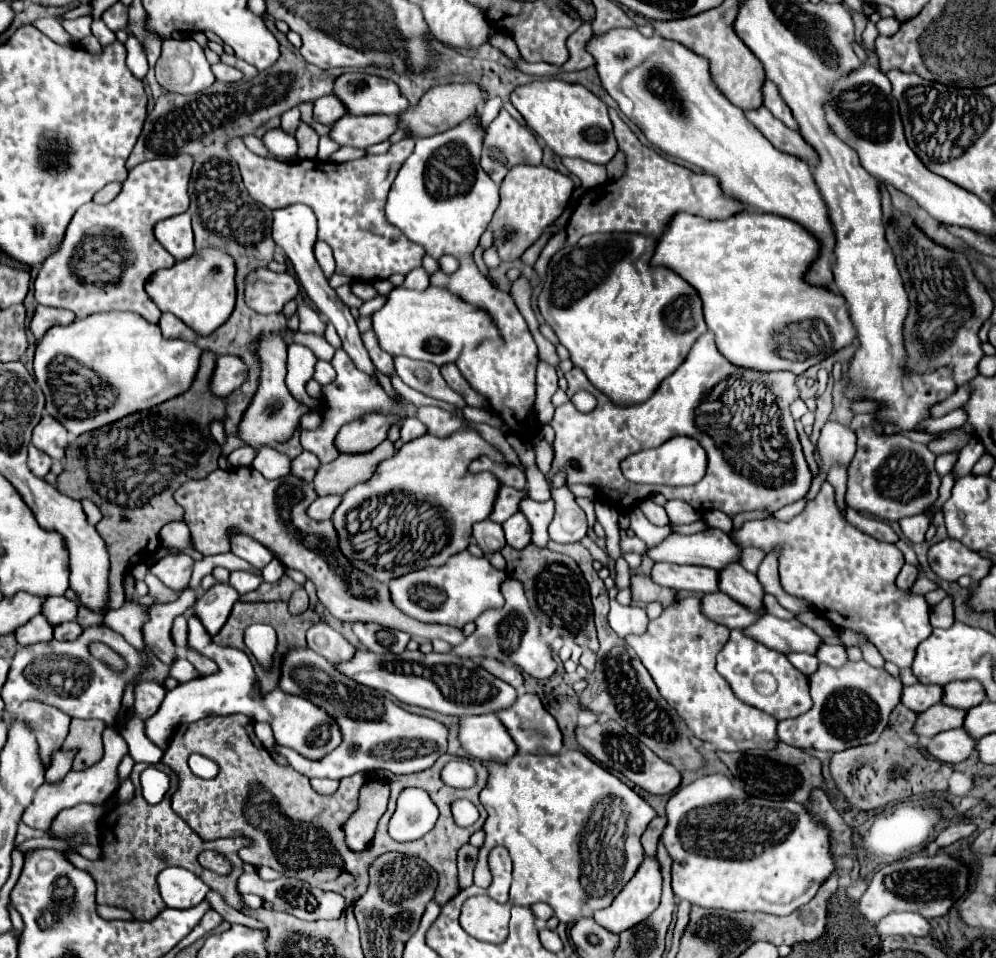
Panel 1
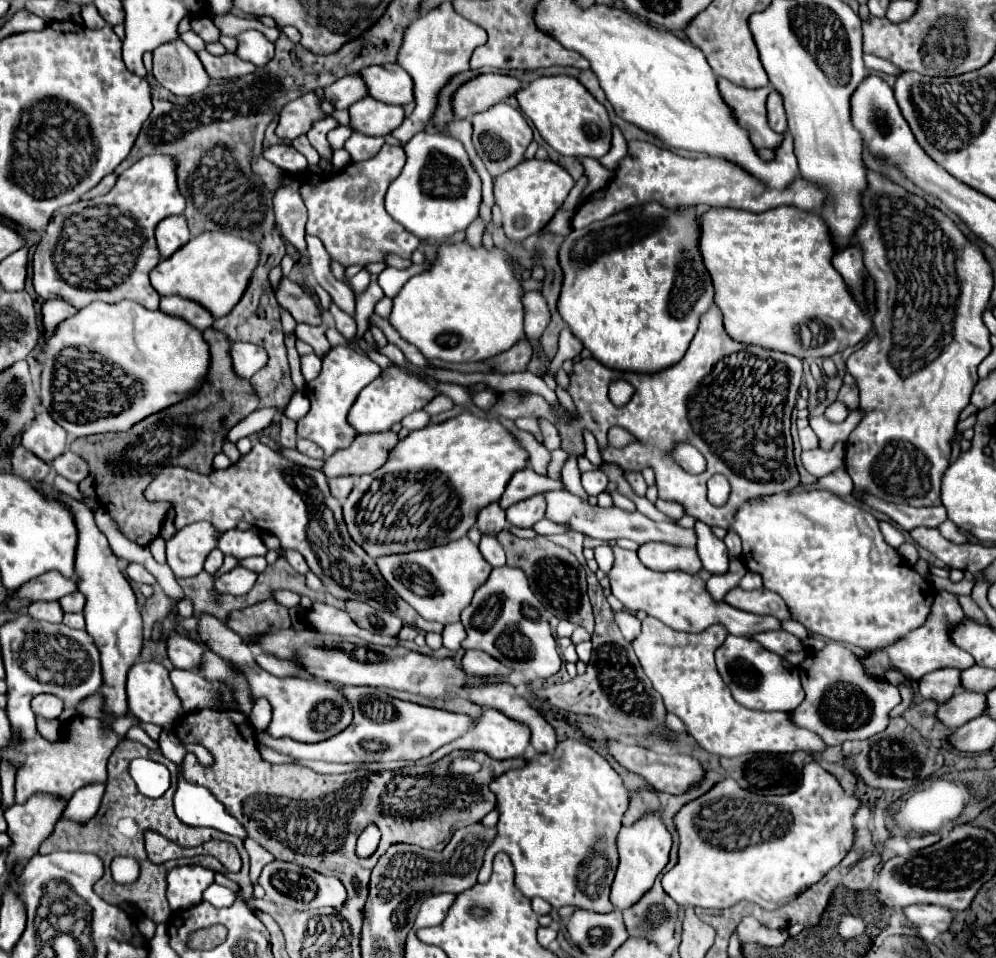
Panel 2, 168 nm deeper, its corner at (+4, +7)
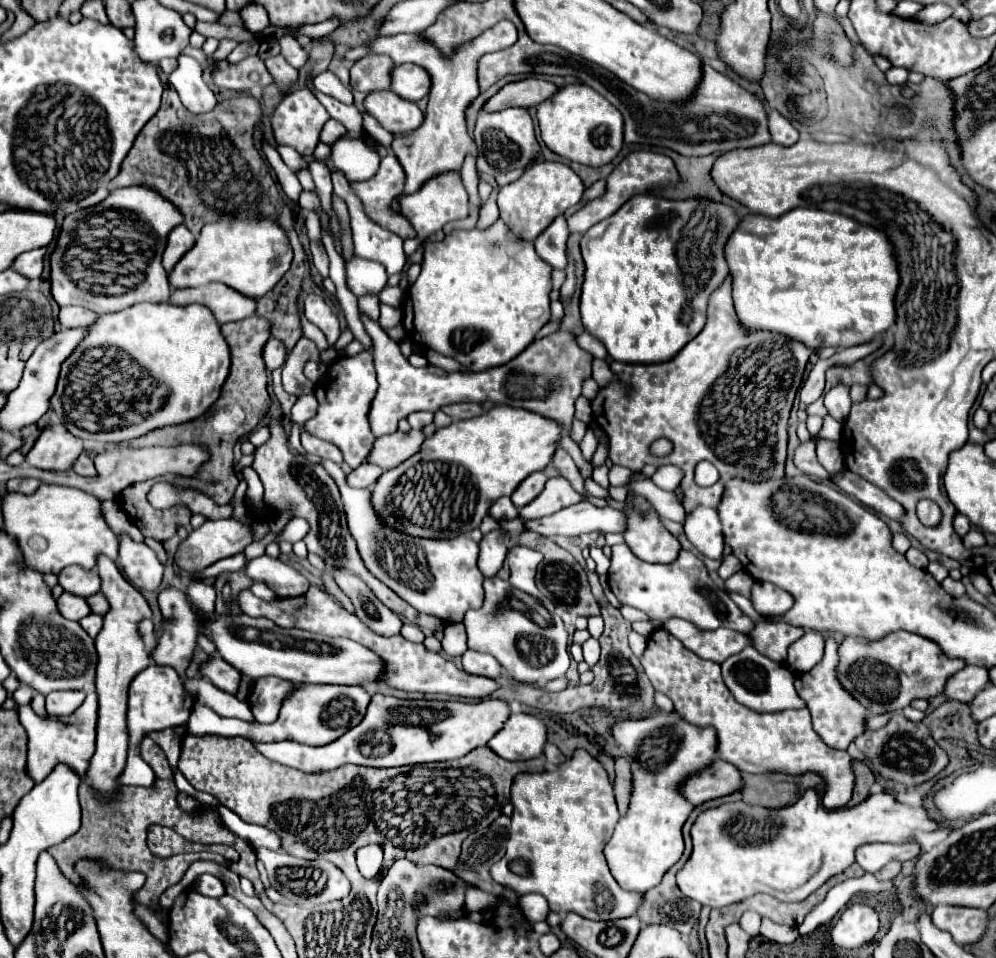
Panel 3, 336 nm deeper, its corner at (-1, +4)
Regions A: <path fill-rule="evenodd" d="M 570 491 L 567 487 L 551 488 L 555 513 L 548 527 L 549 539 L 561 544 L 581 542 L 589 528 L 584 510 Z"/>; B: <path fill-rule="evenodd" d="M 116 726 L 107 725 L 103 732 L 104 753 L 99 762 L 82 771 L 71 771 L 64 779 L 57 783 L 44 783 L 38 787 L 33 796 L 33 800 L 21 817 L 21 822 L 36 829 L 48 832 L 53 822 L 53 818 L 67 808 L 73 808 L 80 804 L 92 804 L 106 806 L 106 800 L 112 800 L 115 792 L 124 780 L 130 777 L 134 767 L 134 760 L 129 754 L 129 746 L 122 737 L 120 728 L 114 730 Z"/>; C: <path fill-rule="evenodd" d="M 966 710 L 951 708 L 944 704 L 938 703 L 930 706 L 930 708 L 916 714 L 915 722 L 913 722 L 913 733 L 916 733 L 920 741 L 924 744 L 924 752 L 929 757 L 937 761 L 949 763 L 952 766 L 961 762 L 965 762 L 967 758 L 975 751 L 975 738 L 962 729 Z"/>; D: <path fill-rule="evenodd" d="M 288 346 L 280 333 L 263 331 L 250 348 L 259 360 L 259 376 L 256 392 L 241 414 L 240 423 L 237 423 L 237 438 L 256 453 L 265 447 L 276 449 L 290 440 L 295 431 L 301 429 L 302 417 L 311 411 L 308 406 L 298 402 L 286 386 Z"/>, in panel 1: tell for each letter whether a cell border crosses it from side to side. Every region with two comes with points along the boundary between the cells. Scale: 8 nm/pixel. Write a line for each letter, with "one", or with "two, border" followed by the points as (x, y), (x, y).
A: one
B: two, border (128, 752), (119, 761), (117, 767), (118, 784)
C: two, border (960, 727), (939, 731), (924, 744)
D: one

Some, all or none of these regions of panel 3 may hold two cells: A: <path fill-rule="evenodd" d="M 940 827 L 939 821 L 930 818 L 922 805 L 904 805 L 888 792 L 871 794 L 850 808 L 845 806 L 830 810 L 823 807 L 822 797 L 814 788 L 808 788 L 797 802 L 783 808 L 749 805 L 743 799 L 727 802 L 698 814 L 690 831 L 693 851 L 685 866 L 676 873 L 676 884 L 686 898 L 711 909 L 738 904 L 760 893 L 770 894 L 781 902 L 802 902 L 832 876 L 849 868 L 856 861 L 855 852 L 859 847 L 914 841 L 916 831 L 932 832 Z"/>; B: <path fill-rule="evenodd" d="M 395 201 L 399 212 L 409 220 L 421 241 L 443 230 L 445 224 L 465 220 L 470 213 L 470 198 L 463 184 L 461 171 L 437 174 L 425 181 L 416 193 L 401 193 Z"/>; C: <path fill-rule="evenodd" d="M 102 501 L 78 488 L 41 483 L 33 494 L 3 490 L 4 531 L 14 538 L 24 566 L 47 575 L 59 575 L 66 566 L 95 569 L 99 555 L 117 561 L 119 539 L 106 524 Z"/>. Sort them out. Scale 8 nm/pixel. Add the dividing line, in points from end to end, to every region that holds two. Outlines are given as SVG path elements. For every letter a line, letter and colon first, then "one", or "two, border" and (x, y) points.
A: one
B: one
C: one

